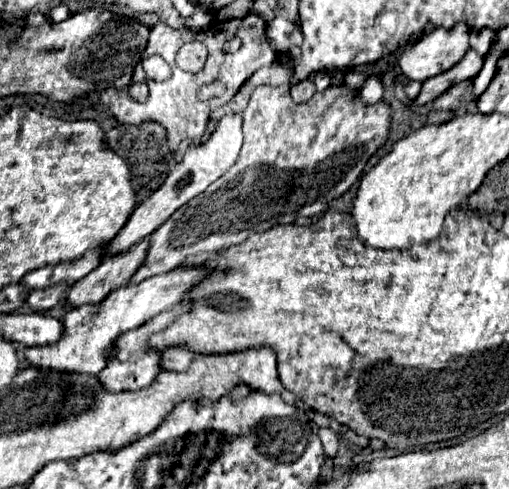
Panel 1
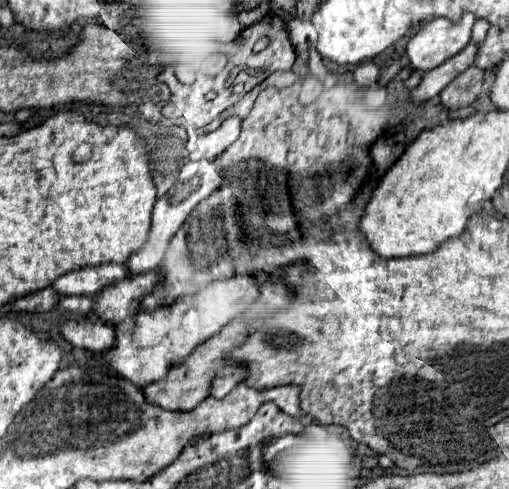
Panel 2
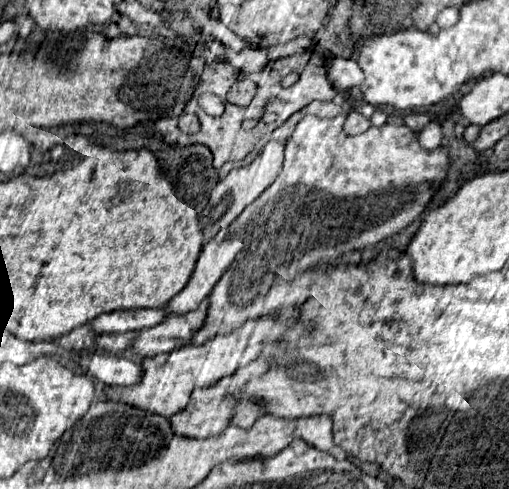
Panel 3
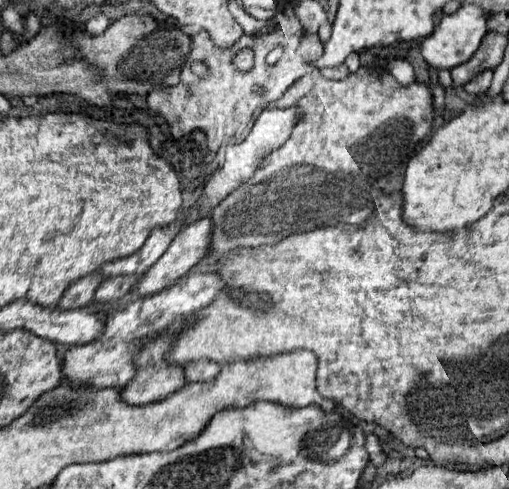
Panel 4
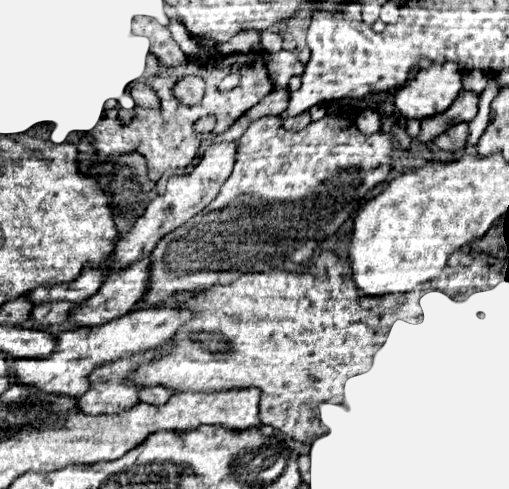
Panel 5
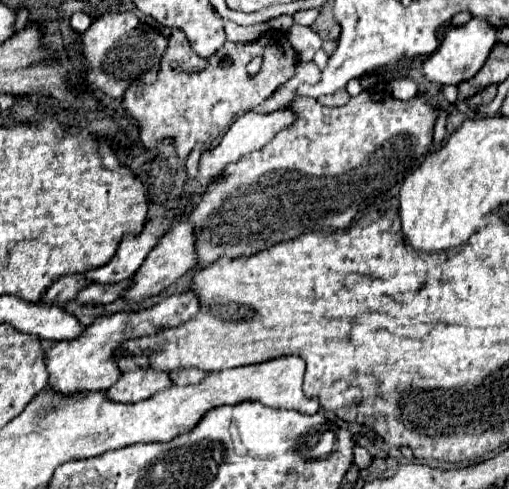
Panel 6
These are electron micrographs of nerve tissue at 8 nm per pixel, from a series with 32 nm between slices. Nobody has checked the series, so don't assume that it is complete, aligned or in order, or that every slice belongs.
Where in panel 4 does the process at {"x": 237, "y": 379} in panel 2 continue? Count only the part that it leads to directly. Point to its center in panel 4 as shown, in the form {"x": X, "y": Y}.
{"x": 196, "y": 372}

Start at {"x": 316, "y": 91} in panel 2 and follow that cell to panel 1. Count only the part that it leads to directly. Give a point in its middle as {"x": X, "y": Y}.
{"x": 300, "y": 93}

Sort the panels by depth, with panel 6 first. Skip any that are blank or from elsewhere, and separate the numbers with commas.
6, 4, 5, 1, 3, 2

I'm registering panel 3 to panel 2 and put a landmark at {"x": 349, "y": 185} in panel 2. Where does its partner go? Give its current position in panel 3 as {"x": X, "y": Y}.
{"x": 400, "y": 213}

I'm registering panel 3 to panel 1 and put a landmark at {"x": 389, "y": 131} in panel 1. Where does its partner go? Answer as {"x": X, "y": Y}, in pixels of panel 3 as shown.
{"x": 454, "y": 173}

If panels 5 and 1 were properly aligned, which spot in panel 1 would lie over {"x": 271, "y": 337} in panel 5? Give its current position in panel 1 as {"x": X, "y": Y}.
{"x": 280, "y": 283}

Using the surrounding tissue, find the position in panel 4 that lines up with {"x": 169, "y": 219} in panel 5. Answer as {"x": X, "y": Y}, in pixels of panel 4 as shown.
{"x": 225, "y": 187}

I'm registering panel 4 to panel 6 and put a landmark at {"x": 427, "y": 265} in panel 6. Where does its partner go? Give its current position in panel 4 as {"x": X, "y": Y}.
{"x": 431, "y": 242}

